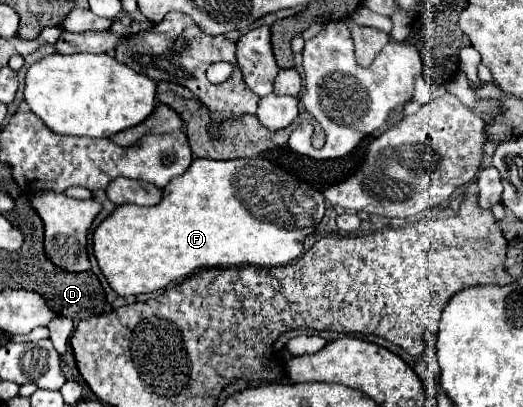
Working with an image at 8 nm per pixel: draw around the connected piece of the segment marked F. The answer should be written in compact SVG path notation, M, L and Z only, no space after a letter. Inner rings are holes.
M264 157L254 159L194 159L192 165L164 187L164 199L154 207L120 205L94 231L94 255L110 287L122 295L154 293L202 267L280 267L300 257L304 239L324 217L324 197L308 183L286 173Z

